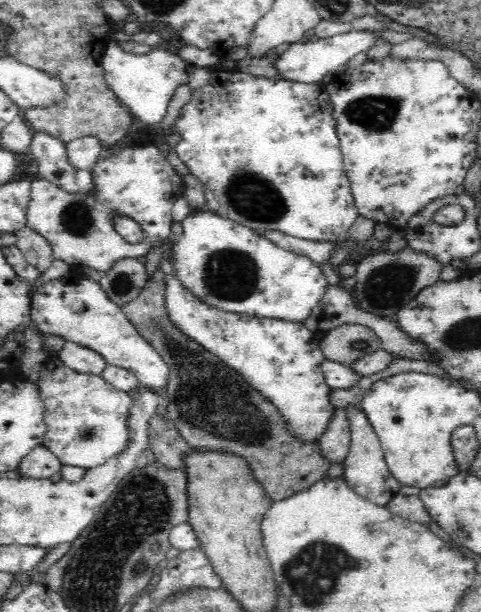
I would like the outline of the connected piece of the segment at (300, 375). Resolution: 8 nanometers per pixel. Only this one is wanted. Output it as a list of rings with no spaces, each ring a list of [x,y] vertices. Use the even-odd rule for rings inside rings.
[[[165,252],[161,261],[161,270],[165,272],[166,281],[166,308],[169,312],[169,319],[175,326],[197,341],[207,351],[213,353],[224,361],[229,367],[236,369],[257,391],[261,392],[269,401],[276,405],[282,417],[288,419],[288,428],[294,431],[303,441],[320,439],[327,429],[327,425],[336,407],[329,402],[329,391],[331,388],[325,384],[325,378],[321,374],[319,365],[326,358],[320,348],[321,335],[309,330],[301,323],[277,319],[276,317],[251,317],[243,314],[236,314],[227,311],[217,310],[201,299],[193,296],[187,288],[183,288],[181,282],[175,278],[172,259],[169,253]]]

